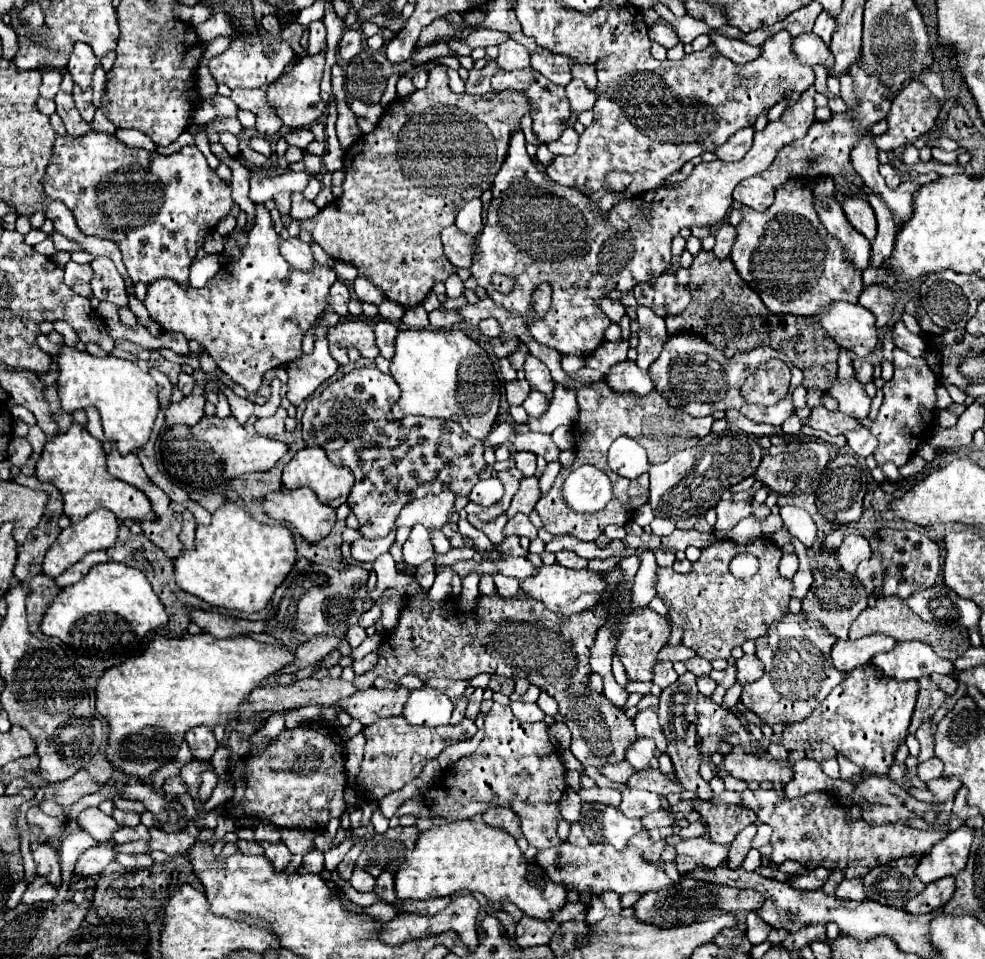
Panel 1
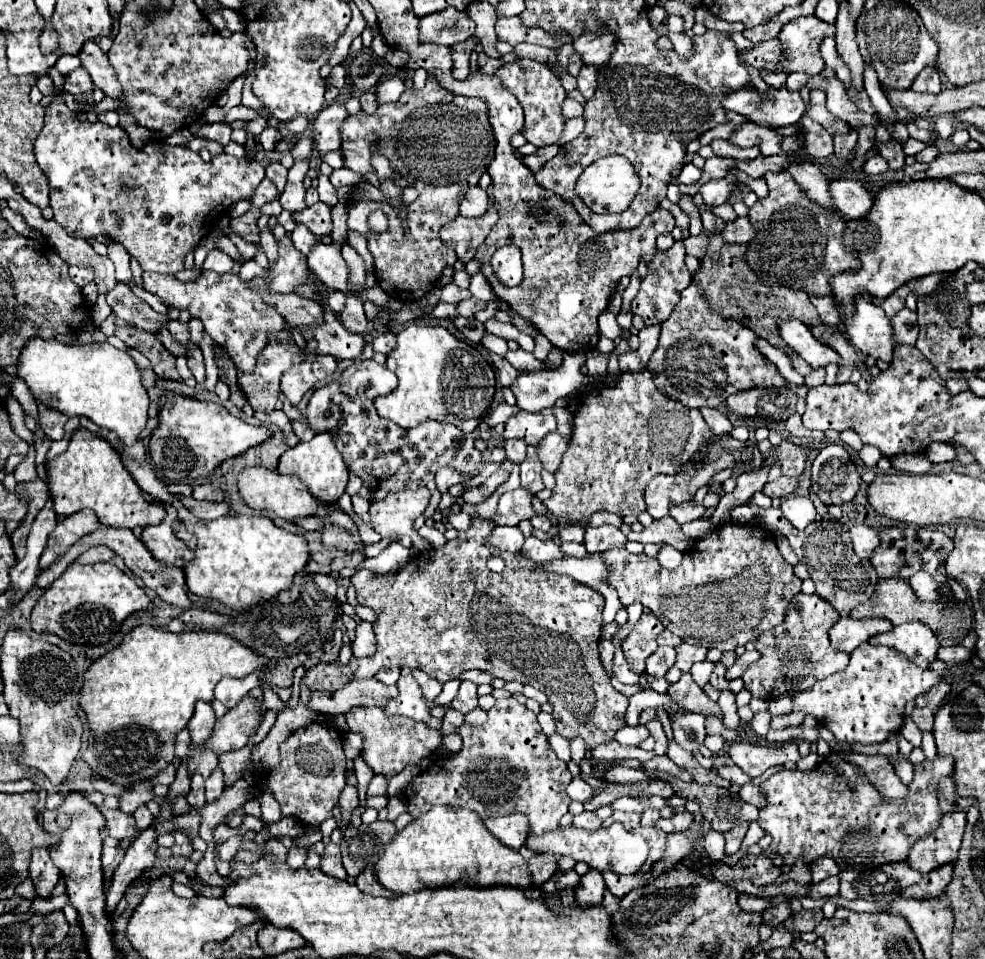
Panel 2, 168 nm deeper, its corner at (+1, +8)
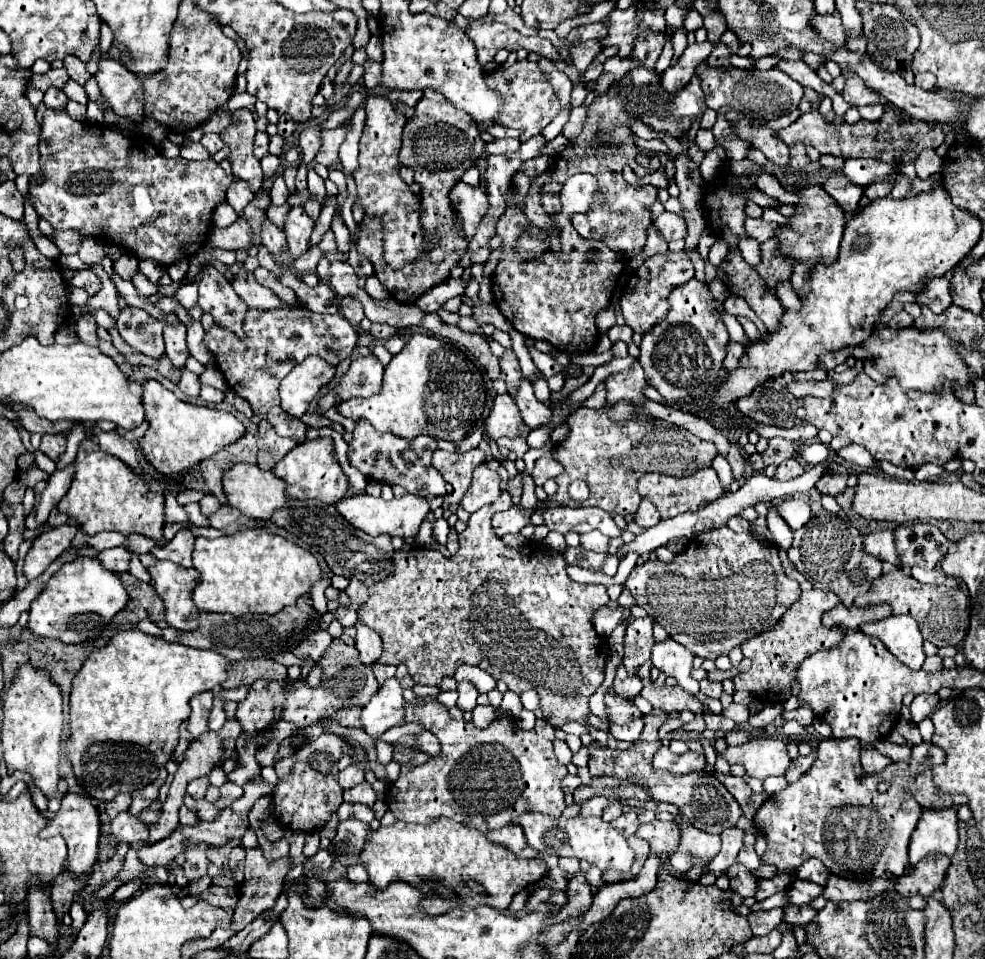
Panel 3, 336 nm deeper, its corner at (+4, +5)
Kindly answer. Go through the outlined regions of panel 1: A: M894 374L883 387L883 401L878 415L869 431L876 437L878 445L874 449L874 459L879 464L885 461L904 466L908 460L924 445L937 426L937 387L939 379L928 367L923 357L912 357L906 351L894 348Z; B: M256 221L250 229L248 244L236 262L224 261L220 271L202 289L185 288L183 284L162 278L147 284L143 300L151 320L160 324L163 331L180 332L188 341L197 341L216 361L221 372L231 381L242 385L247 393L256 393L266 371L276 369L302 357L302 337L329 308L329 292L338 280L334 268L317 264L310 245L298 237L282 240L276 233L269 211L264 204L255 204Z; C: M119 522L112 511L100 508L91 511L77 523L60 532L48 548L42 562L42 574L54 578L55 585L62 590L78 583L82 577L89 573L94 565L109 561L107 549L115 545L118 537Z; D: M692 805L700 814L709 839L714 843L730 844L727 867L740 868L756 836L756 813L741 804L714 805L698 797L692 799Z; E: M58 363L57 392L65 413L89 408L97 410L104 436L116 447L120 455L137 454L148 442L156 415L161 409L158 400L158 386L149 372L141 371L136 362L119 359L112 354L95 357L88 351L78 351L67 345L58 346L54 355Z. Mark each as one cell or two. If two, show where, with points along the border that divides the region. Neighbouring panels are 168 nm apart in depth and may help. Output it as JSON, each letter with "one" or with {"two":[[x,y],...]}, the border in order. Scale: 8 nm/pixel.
{"A":"one","B":{"two":[[281,239],[279,245],[281,255],[294,267],[308,271],[316,263]]},"C":{"two":[[106,550],[100,549],[86,553],[54,578]]},"D":{"two":[[753,824],[748,824],[731,841],[731,844]]},"E":"one"}

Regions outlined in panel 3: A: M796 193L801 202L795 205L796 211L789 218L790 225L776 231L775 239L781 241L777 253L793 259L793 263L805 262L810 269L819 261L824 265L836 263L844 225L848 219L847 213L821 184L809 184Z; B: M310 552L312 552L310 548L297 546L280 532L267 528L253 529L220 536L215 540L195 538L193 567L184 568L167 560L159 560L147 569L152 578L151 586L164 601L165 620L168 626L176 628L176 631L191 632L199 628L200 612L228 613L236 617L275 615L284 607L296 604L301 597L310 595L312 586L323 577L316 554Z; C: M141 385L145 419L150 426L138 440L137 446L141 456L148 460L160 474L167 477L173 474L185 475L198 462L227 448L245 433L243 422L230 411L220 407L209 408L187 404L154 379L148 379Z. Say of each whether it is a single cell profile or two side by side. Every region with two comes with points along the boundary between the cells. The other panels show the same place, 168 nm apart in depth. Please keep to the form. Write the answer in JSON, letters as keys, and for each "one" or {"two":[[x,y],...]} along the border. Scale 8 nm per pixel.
{"A":"one","B":{"two":[[193,566],[199,573],[200,580],[192,592],[192,599],[200,611]]},"C":"one"}

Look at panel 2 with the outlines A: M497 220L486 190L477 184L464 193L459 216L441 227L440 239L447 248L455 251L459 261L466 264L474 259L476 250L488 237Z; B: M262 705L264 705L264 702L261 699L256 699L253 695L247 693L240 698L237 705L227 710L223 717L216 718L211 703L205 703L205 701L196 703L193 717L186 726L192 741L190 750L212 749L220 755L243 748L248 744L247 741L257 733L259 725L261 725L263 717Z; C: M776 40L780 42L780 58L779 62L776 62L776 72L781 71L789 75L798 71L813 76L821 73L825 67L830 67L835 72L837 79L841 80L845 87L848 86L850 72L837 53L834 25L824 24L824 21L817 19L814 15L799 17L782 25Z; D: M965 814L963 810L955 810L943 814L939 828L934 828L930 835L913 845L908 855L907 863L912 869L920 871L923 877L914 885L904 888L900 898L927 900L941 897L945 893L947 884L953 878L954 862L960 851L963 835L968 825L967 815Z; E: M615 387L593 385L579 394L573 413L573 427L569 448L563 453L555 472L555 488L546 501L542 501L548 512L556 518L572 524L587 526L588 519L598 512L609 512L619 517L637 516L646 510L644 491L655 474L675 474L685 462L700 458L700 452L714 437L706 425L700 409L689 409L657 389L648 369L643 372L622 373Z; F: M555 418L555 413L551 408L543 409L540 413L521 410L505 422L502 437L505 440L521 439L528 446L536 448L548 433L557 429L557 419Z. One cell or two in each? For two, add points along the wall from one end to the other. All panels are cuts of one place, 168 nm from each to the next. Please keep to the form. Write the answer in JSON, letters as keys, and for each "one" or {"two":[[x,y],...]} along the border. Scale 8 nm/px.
{"A":{"two":[[489,204],[481,216],[467,217],[459,215]]},"B":{"two":[[216,718],[209,738],[201,745],[192,745]]},"C":{"two":[[833,36],[826,36],[817,46],[818,55],[826,66]]},"D":{"two":[[953,864],[943,864],[923,874]]},"E":"one","F":"one"}

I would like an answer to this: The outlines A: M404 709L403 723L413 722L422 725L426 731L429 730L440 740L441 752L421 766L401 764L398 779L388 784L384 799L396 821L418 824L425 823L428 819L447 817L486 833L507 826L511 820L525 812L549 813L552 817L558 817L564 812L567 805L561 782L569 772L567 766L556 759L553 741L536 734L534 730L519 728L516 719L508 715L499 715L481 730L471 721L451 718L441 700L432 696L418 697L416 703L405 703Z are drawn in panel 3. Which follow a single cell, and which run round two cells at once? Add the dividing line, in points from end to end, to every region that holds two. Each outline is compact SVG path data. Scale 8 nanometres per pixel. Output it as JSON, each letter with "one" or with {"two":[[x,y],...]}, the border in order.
{"A":"one"}

